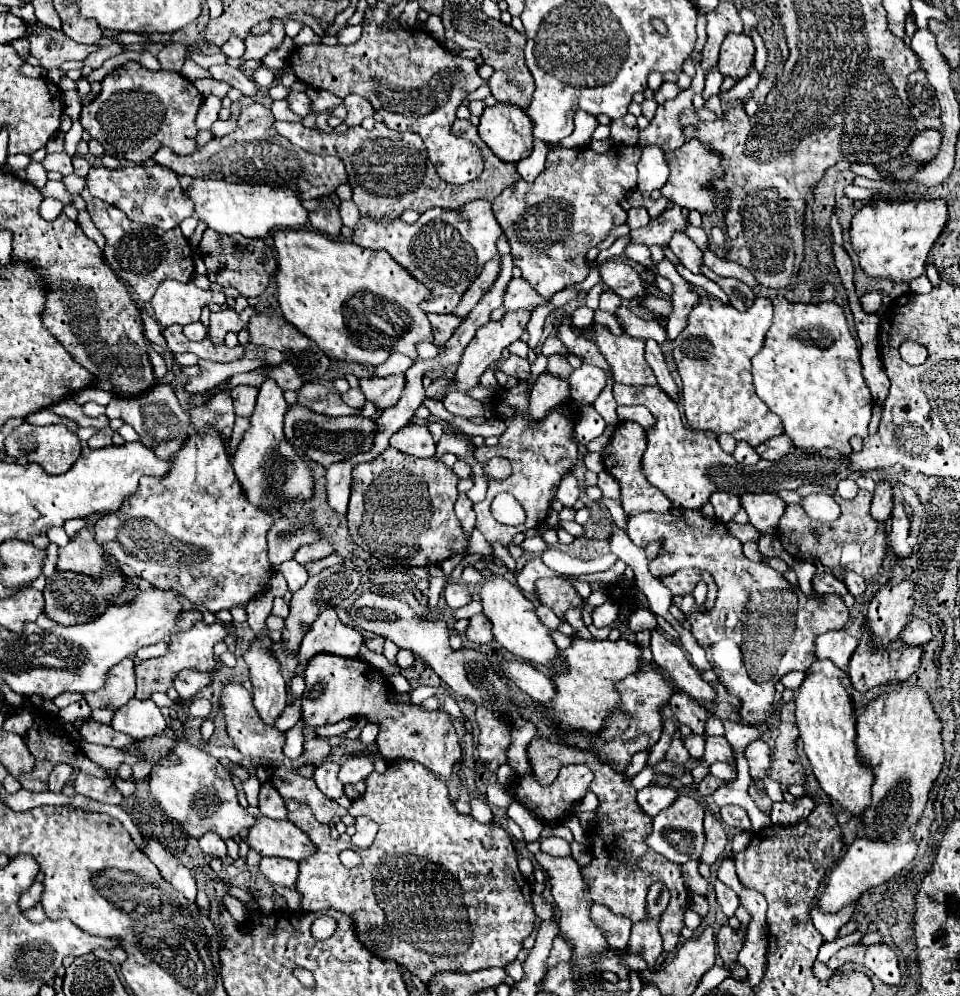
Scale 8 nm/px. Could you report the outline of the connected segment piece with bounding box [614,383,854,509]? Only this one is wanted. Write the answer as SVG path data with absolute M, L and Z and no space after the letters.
M614 383L614 399L618 405L644 405L654 415L654 425L646 431L648 447L642 459L642 473L646 479L658 487L672 503L684 509L702 509L710 501L714 491L734 491L734 495L744 493L778 493L780 489L798 489L800 485L812 483L830 491L836 491L842 479L850 479L854 469L848 465L846 455L836 455L834 449L806 451L794 449L780 461L758 461L756 465L742 467L736 459L724 453L708 433L696 433L684 427L680 411L674 399L666 395L658 385L654 387L628 387Z

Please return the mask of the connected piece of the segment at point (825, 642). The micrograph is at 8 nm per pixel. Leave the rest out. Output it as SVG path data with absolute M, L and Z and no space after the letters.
M828 631L816 639L816 659L830 659L836 667L846 669L856 647L856 637L850 637L844 631Z

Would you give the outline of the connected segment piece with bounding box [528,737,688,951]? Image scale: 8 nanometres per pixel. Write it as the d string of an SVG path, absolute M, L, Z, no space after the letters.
M542 737L532 739L528 747L530 765L534 771L534 779L540 781L540 773L544 771L558 771L558 767L564 767L566 763L582 763L594 771L592 791L598 797L600 805L596 809L596 827L590 829L592 839L592 863L582 869L582 873L590 879L590 895L594 903L606 905L614 915L624 915L632 923L648 919L646 911L646 891L652 881L660 879L670 889L670 903L660 919L660 935L664 939L664 951L672 951L680 943L680 931L684 927L684 911L688 909L688 891L684 887L682 879L682 865L670 863L666 857L658 855L654 849L648 847L646 835L650 835L652 817L638 807L638 801L634 799L636 789L626 779L626 775L618 775L610 763L602 763L596 755L590 755L590 751L562 745L562 743L550 743Z

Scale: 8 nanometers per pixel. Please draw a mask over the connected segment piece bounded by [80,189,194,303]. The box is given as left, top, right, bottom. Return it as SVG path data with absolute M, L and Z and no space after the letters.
M86 189L80 195L86 201L86 209L88 209L94 225L106 237L104 259L108 261L112 271L136 293L136 297L140 301L148 303L152 299L156 287L164 279L174 279L174 281L186 283L194 277L192 247L188 245L180 227L170 229L170 231L162 231L158 227L138 227L138 235L132 235L136 231L136 227L126 217L126 213L118 211L114 205L108 205L102 199L94 199L94 195L90 195Z

